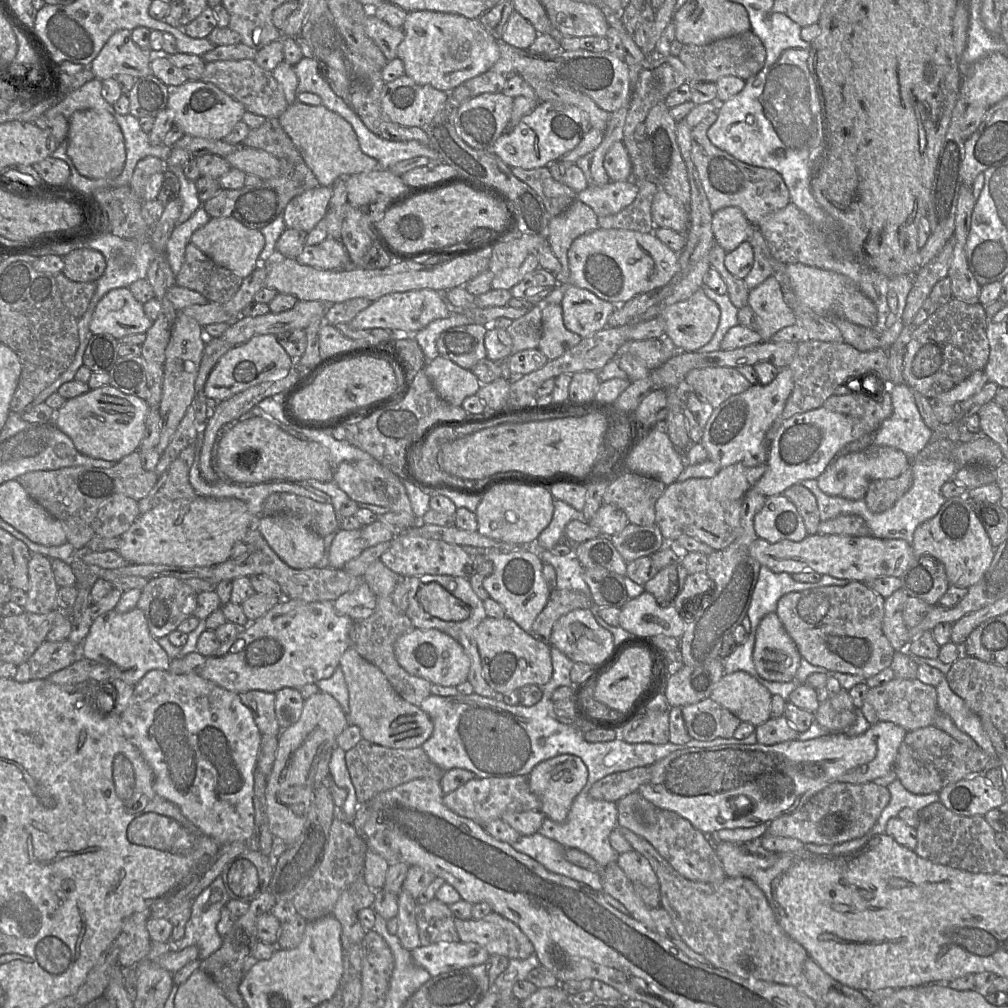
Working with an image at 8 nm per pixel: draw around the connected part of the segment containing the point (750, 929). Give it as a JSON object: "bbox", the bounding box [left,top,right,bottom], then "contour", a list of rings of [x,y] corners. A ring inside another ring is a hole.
{"bbox":[616,826,824,1007],"contour":[[[616,826],[616,829],[651,864],[659,881],[660,906],[670,915],[681,939],[695,952],[701,954],[708,964],[746,980],[763,980],[795,987],[815,1001],[818,1007],[824,1000],[807,980],[804,963],[808,959],[805,948],[792,939],[779,925],[775,913],[763,891],[750,878],[729,877],[720,883],[705,883],[689,880],[678,873],[643,837],[631,830]]]}

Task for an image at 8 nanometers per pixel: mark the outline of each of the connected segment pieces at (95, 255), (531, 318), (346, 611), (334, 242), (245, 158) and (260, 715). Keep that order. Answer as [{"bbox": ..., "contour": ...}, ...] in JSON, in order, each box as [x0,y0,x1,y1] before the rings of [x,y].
[{"bbox":[63,248,106,282],"contour":[[[78,248],[63,257],[64,275],[75,282],[97,281],[104,273],[106,259],[92,248]]]},{"bbox":[506,305,542,353],"contour":[[[536,305],[506,329],[512,339],[512,353],[537,349],[542,336],[542,306]]]},{"bbox":[333,579,377,621],"contour":[[[362,579],[356,589],[341,595],[333,604],[337,613],[356,621],[366,619],[375,612],[377,599]]]},{"bbox":[295,238,348,270],"contour":[[[326,238],[319,244],[304,246],[295,259],[298,263],[323,270],[344,270],[348,254],[339,239]]]},{"bbox":[225,147,280,180],"contour":[[[241,147],[225,159],[231,168],[258,176],[262,180],[275,177],[280,171],[279,160],[261,149]]]},{"bbox":[238,690,283,738],"contour":[[[254,690],[238,695],[251,711],[261,735],[267,734],[278,738],[283,729],[275,713],[275,693]]]}]

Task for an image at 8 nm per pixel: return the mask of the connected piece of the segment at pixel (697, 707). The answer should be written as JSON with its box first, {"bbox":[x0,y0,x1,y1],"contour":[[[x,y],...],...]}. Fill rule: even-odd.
{"bbox":[682,698,742,741],"contour":[[[710,698],[682,707],[682,715],[690,737],[698,741],[734,738],[734,732],[742,722]]]}

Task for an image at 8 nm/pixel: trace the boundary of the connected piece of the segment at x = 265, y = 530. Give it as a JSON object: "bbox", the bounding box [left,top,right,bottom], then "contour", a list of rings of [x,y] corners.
{"bbox":[255,514,324,569],"contour":[[[285,514],[255,517],[257,527],[277,556],[293,569],[315,567],[324,555],[324,538]]]}

